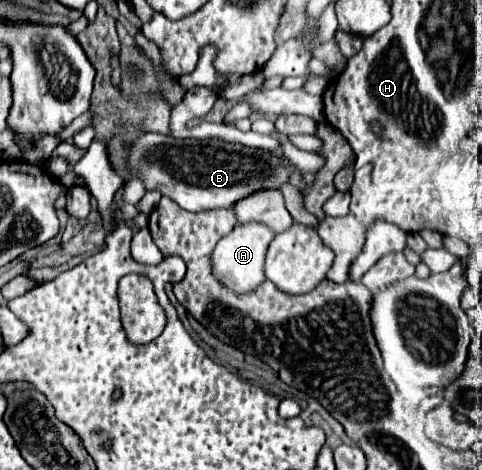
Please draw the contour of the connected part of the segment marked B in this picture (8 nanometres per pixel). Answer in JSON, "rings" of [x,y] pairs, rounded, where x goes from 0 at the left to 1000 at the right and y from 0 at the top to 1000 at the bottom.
{"rings":[[[322,281],[288,294],[272,319],[268,349],[280,374],[301,383],[305,404],[330,404],[392,451],[479,443],[496,421],[512,421],[529,404],[579,404],[600,391],[604,374],[583,332],[541,315],[512,315],[454,294],[392,302]]]}

